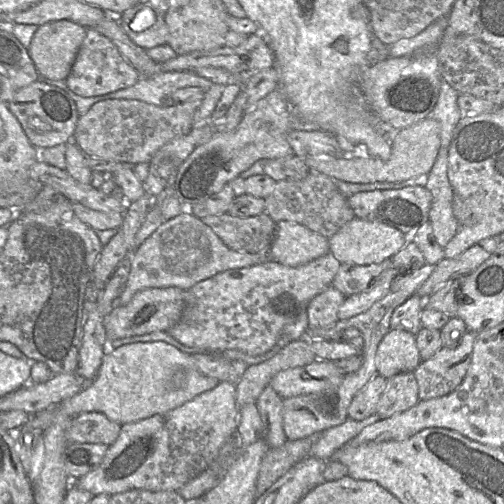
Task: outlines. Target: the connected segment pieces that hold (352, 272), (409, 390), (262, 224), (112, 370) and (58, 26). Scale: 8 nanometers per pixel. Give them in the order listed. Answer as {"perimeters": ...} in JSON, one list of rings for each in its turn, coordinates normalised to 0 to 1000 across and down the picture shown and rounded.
{"perimeters":[[[[776,514],[734,526],[681,522],[659,558],[659,567],[685,589],[710,583],[724,577],[762,536],[776,528],[776,522]]],[[[800,738],[766,752],[766,768],[758,780],[742,823],[754,833],[804,817],[831,798],[829,762],[819,738]]],[[[528,419],[490,433],[442,423],[413,427],[399,437],[462,496],[500,504],[536,500],[548,442]]],[[[321,677],[244,685],[208,702],[194,742],[161,776],[109,806],[58,823],[44,849],[87,855],[117,825],[147,829],[167,817],[198,817],[244,843],[347,812],[437,760],[397,740],[379,704]]],[[[139,40],[75,54],[56,105],[87,161],[129,159],[169,77],[173,56]]]]}

